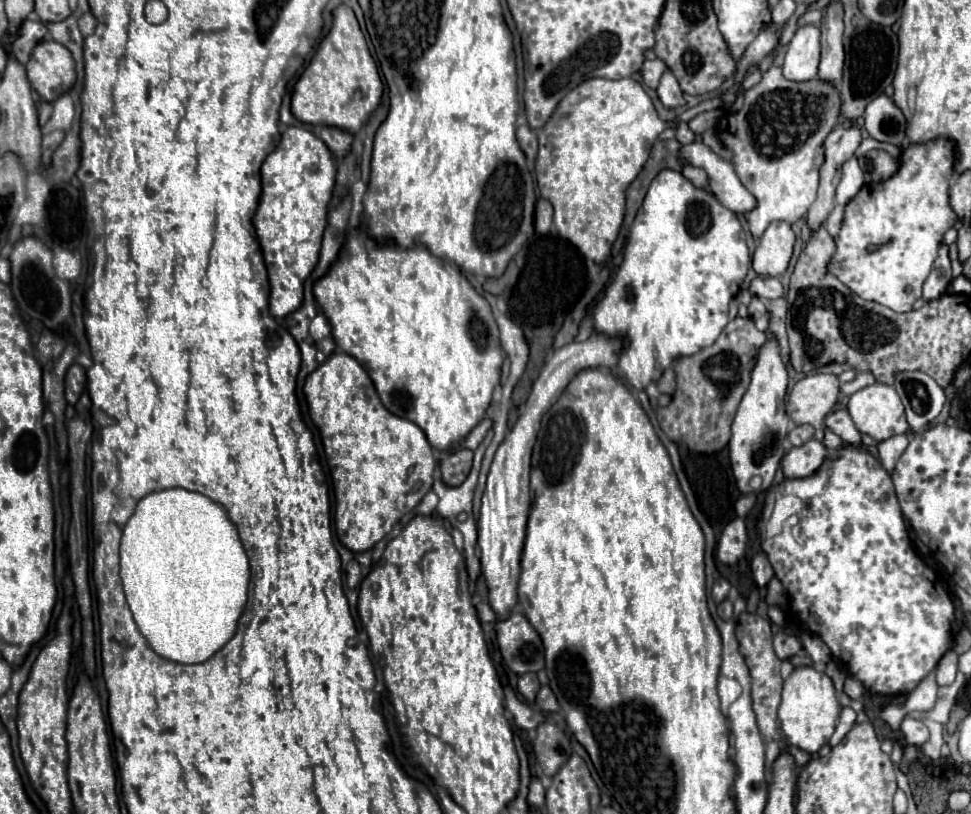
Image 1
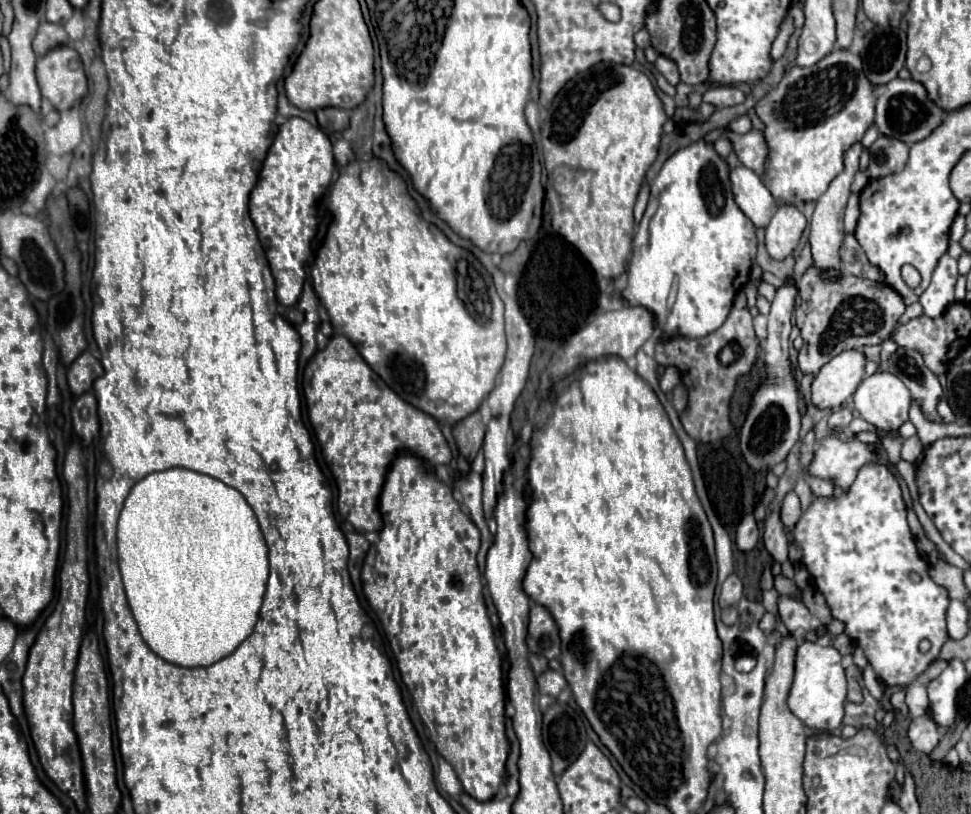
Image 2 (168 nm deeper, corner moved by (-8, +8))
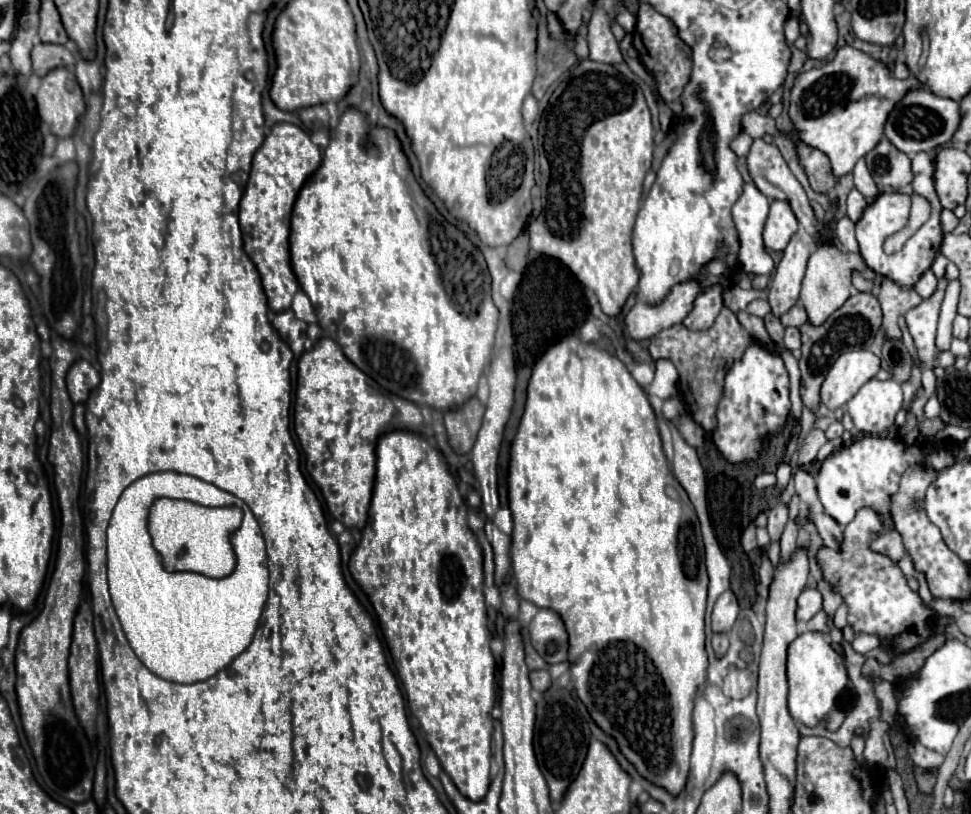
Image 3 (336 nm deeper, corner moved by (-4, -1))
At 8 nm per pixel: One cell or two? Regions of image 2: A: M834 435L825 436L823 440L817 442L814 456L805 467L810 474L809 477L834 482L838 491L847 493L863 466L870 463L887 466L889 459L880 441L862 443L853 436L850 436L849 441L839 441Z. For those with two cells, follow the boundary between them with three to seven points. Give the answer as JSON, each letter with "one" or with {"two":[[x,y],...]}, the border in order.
{"A":"one"}

